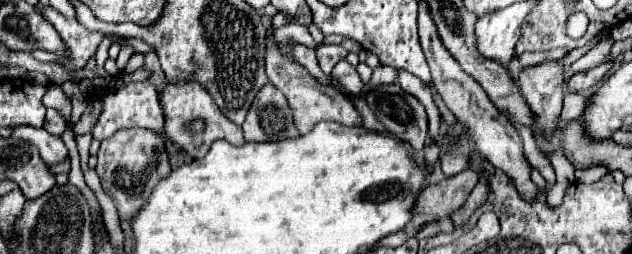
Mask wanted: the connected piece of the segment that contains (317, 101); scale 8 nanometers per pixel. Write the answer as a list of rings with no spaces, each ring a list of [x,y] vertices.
[[[269,26],[267,30],[267,54],[265,54],[265,66],[267,66],[267,76],[269,82],[275,84],[279,90],[283,90],[283,94],[287,94],[287,100],[293,108],[293,116],[295,116],[295,126],[301,134],[311,132],[311,128],[321,122],[321,120],[331,120],[331,122],[339,122],[343,126],[363,126],[363,120],[357,112],[357,108],[353,106],[353,102],[341,94],[339,90],[321,84],[319,80],[315,80],[303,66],[299,66],[299,62],[291,60],[289,56],[281,54],[277,48],[277,42],[273,38],[273,26]]]

